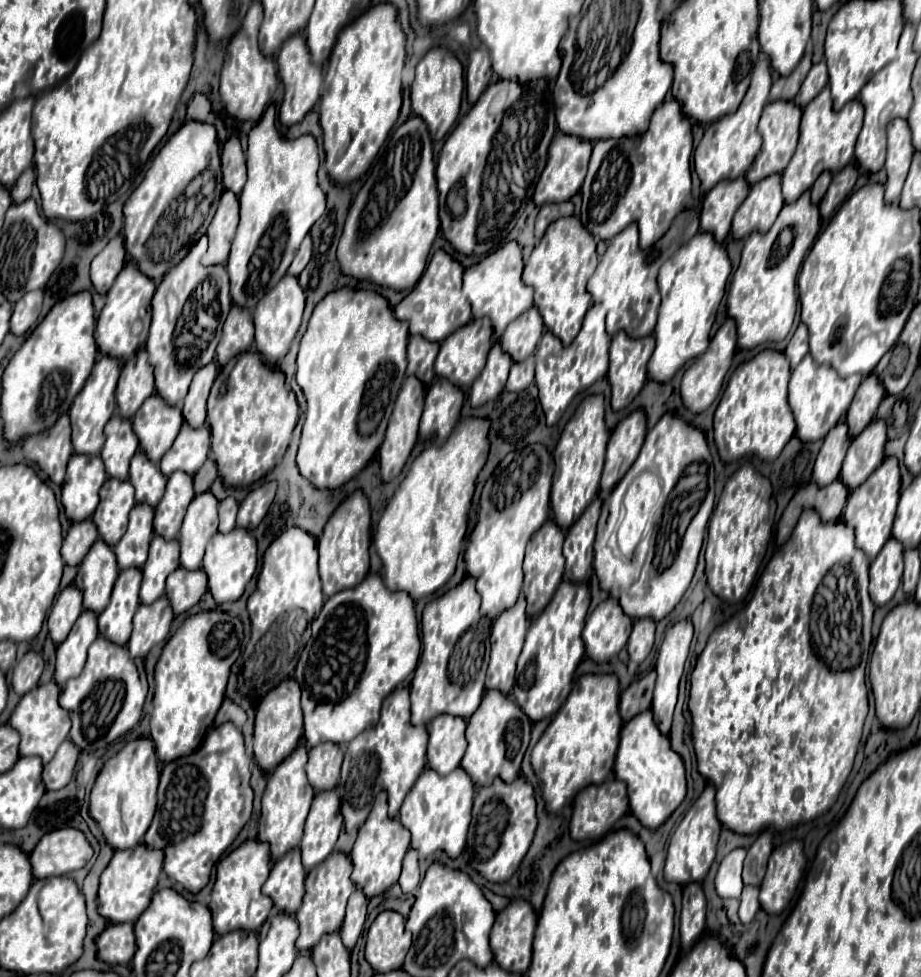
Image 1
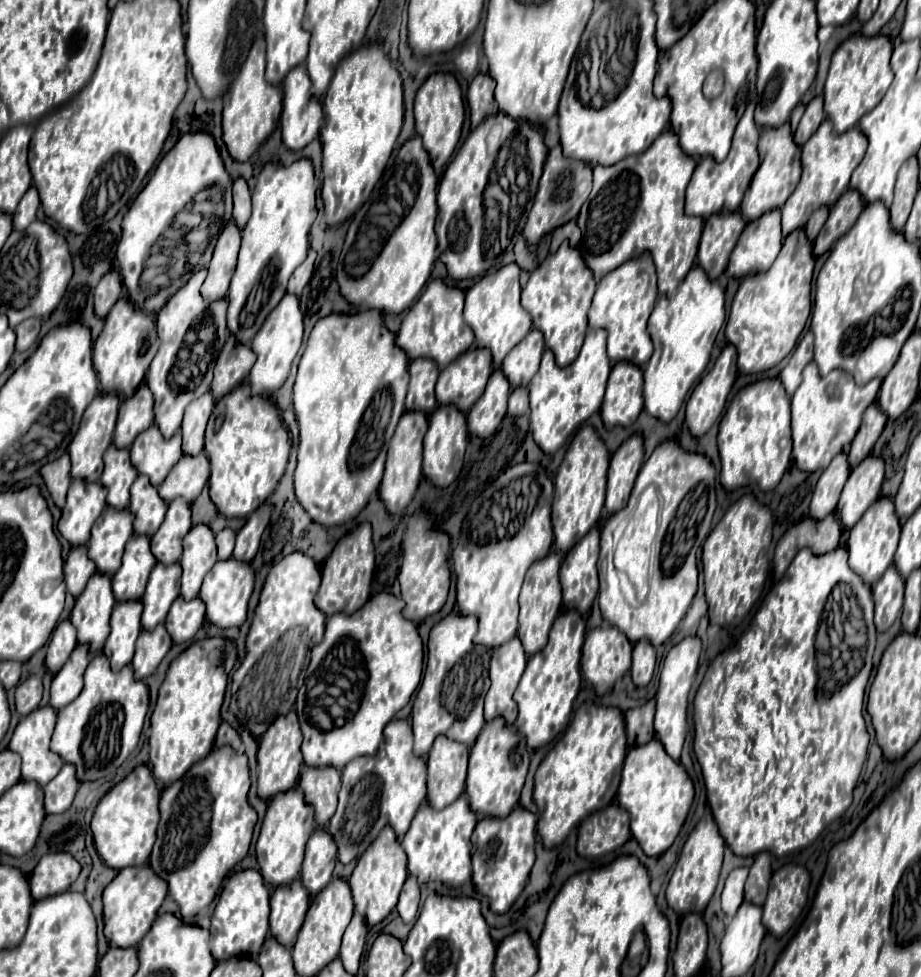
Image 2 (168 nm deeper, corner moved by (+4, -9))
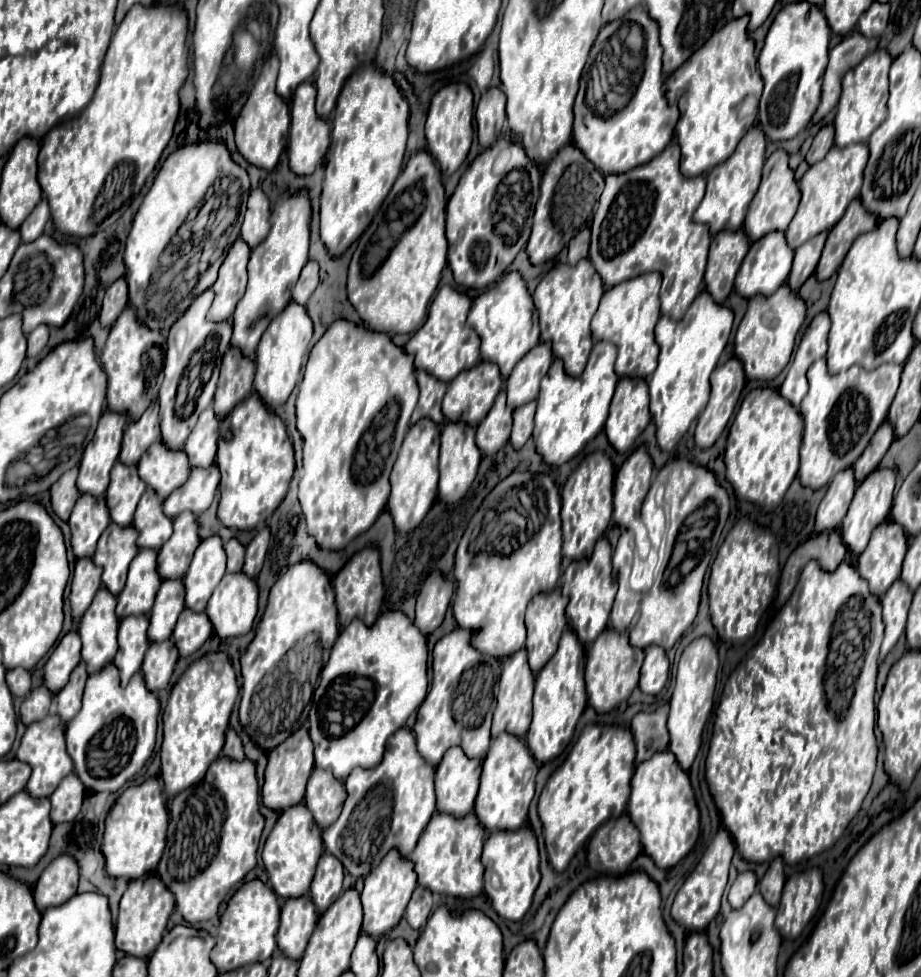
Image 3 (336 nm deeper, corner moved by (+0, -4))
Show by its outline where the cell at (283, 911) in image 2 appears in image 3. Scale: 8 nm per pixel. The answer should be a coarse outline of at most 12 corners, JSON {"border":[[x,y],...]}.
{"border":[[307,894],[287,898],[279,950],[299,960],[319,912]]}

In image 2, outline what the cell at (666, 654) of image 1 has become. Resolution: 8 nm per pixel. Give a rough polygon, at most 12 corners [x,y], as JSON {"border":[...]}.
{"border":[[685,637],[665,657],[655,731],[681,759],[689,731],[689,691],[701,639]]}

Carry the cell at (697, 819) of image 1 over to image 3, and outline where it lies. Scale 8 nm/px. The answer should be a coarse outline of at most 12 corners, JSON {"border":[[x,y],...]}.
{"border":[[719,828],[671,916],[703,932],[719,912],[733,840]]}

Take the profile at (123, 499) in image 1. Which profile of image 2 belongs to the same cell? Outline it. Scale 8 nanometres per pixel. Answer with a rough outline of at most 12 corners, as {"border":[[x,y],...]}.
{"border":[[107,507],[89,539],[99,573],[119,571],[131,513]]}

